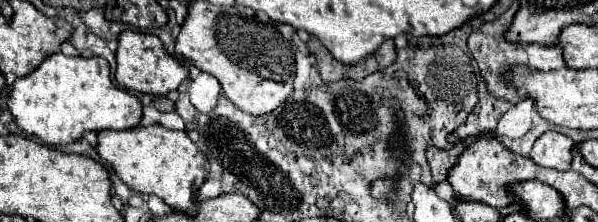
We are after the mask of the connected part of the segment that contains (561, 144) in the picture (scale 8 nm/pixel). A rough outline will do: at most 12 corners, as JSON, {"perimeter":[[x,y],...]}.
{"perimeter":[[547,131],[531,159],[541,167],[569,171],[573,141]]}

